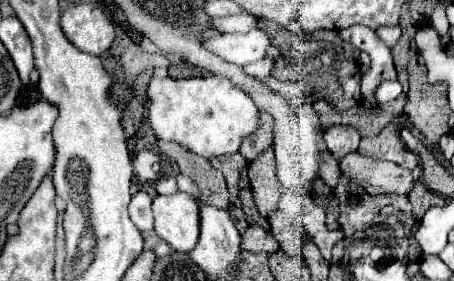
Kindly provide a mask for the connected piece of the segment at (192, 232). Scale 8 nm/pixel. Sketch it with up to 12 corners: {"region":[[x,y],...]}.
{"region":[[185,192],[153,198],[155,232],[177,252],[199,240],[199,202]]}

